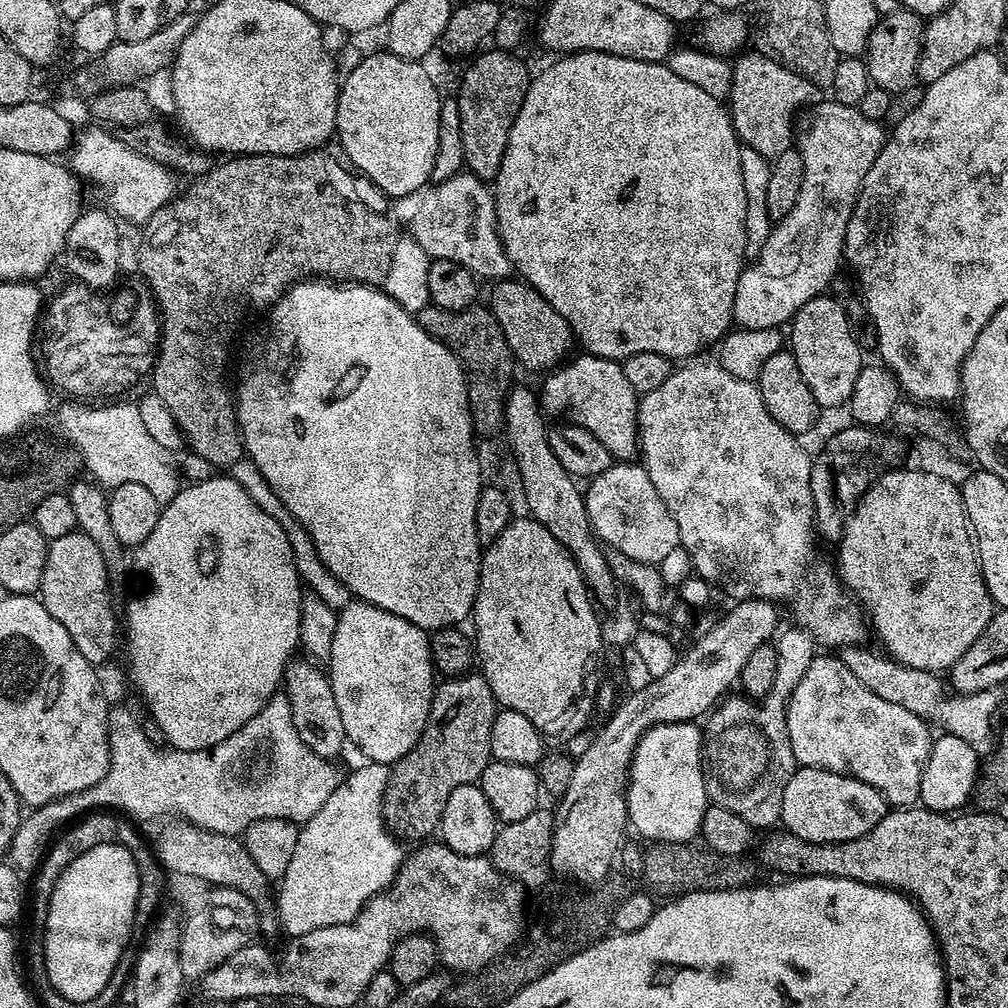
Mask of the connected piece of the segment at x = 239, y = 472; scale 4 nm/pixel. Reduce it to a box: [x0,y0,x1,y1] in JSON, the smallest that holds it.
[230,458,352,611]

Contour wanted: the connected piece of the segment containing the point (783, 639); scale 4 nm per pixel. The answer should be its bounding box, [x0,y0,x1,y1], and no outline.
[702,626,818,830]

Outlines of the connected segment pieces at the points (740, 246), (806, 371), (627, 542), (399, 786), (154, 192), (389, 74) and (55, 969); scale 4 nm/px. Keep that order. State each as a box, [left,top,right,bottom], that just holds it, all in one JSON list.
[[494,52,746,362],[790,294,862,409],[583,462,680,565],[384,674,498,841],[70,126,177,226],[335,50,442,196],[44,842,140,1006]]

